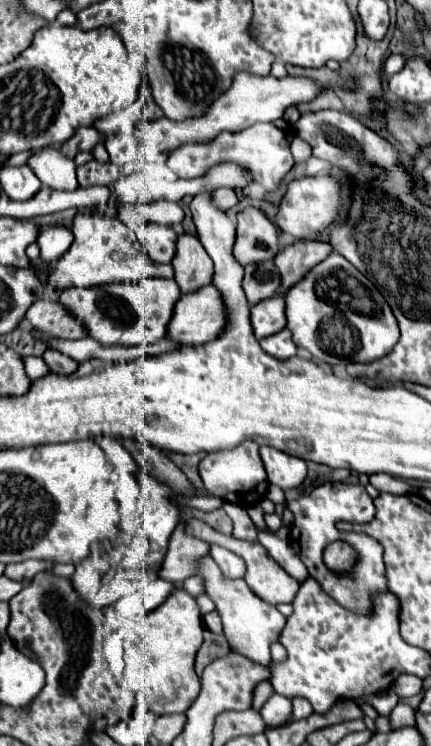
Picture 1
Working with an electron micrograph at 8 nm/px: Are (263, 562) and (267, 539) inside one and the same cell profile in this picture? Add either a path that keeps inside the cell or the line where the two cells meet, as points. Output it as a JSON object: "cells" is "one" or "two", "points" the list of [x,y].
{"cells":"two","points":[[257,541],[267,549],[269,555],[291,577],[301,582]]}

